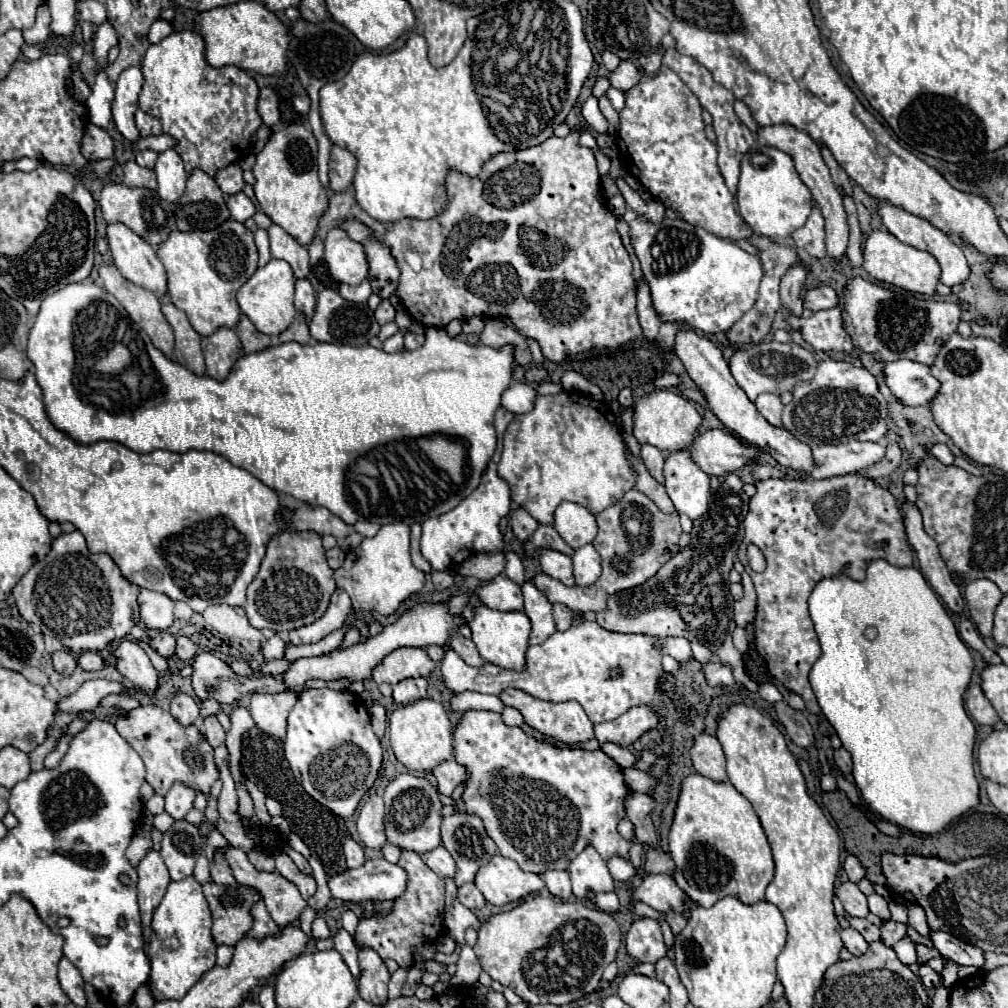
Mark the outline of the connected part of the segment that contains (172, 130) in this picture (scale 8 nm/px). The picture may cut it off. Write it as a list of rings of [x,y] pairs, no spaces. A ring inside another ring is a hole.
[[[181,30],[169,34],[159,44],[149,46],[141,70],[145,76],[145,86],[139,94],[139,108],[151,114],[153,118],[159,118],[163,132],[177,140],[175,150],[183,158],[187,174],[191,174],[193,168],[201,168],[203,172],[215,178],[215,174],[221,168],[239,162],[251,152],[251,136],[263,124],[261,116],[257,114],[259,88],[255,80],[237,66],[223,66],[223,68],[209,66],[205,60],[205,40],[201,34],[193,30]]]

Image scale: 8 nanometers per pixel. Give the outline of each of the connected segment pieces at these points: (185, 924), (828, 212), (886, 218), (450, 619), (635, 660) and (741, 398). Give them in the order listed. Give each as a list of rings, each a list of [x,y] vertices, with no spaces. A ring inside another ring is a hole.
[[[189,876],[179,882],[171,882],[161,904],[157,906],[151,922],[151,940],[149,940],[149,990],[155,1000],[179,1000],[185,992],[215,966],[215,948],[211,936],[211,910],[203,896],[201,884]]]
[[[775,124],[775,126],[759,126],[757,130],[757,142],[761,146],[773,146],[773,148],[779,148],[787,154],[793,156],[795,164],[797,164],[797,172],[801,174],[803,182],[811,188],[821,212],[823,212],[823,218],[825,218],[825,232],[827,232],[827,258],[831,260],[831,264],[837,268],[841,258],[845,256],[845,250],[847,250],[847,244],[849,244],[849,226],[847,226],[847,214],[845,214],[845,208],[843,208],[843,202],[841,202],[841,194],[837,192],[831,176],[829,176],[829,168],[825,166],[823,158],[821,158],[821,152],[819,152],[819,146],[817,142],[803,130],[797,130],[795,126],[789,126],[789,124]]]
[[[881,204],[879,208],[879,214],[883,218],[883,224],[887,226],[887,230],[899,238],[901,242],[917,248],[917,250],[925,250],[929,254],[933,254],[941,266],[941,278],[939,282],[943,282],[945,286],[957,286],[957,284],[965,284],[969,280],[969,274],[971,274],[971,268],[967,264],[967,258],[965,258],[965,252],[961,246],[957,246],[945,232],[941,232],[939,228],[935,228],[933,224],[929,224],[927,220],[919,218],[919,216],[913,216],[901,208],[893,208],[893,206],[887,206],[887,204]]]
[[[447,600],[443,602],[419,602],[411,608],[407,608],[395,622],[387,624],[377,636],[369,636],[365,642],[353,644],[349,648],[337,648],[331,654],[323,656],[313,656],[313,658],[299,658],[289,664],[289,668],[281,674],[281,684],[285,690],[293,694],[301,694],[307,690],[307,680],[341,680],[347,678],[349,682],[363,682],[371,678],[371,672],[379,666],[379,662],[393,650],[403,648],[403,646],[415,646],[415,648],[427,648],[431,644],[435,646],[445,646],[449,638],[459,630],[459,626],[467,624],[461,614],[451,614]]]
[[[581,622],[571,626],[569,630],[555,632],[543,644],[529,646],[527,668],[523,672],[505,670],[495,664],[471,668],[451,648],[447,648],[445,658],[441,660],[441,670],[443,680],[451,692],[475,690],[485,694],[499,694],[501,690],[517,688],[547,702],[577,700],[591,722],[605,722],[619,718],[631,706],[661,702],[657,684],[659,678],[665,674],[661,666],[663,654],[677,658],[681,664],[693,660],[691,646],[685,638],[621,634],[601,628],[597,622]]]
[[[681,330],[677,334],[675,340],[675,354],[679,356],[679,360],[685,364],[691,380],[701,388],[701,392],[705,394],[709,408],[713,410],[713,414],[725,424],[725,428],[741,438],[745,438],[749,444],[765,450],[769,456],[773,456],[777,460],[777,464],[793,468],[801,474],[811,474],[815,470],[815,462],[813,462],[813,452],[811,446],[807,446],[805,442],[797,440],[793,434],[789,434],[783,428],[771,426],[755,408],[755,404],[747,398],[747,394],[737,386],[735,378],[729,372],[729,364],[723,358],[721,350],[709,342],[707,338],[695,334],[693,330]]]

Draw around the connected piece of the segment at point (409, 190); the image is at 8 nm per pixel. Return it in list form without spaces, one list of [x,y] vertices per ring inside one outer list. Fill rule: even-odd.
[[[471,18],[467,20],[467,28],[469,28],[469,36],[461,48],[461,52],[457,54],[457,58],[445,66],[445,68],[433,68],[429,58],[427,58],[427,42],[423,36],[419,34],[413,34],[407,42],[405,48],[393,52],[393,54],[371,54],[371,52],[363,52],[361,56],[357,56],[355,64],[351,66],[349,74],[345,78],[341,78],[341,82],[329,82],[329,86],[323,86],[319,92],[319,106],[320,115],[323,123],[323,128],[329,136],[329,140],[339,146],[339,148],[345,148],[349,152],[353,152],[359,160],[359,166],[357,166],[357,174],[355,174],[355,182],[353,182],[353,188],[355,188],[355,198],[359,202],[359,206],[371,216],[375,218],[377,222],[381,224],[393,224],[401,218],[419,218],[419,220],[429,220],[429,218],[435,218],[437,214],[443,212],[443,208],[447,206],[447,188],[445,188],[445,178],[449,174],[449,170],[455,170],[455,172],[461,172],[465,176],[479,176],[481,174],[481,168],[483,164],[493,158],[495,154],[501,154],[501,152],[511,152],[511,150],[521,150],[521,148],[529,148],[525,138],[527,134],[523,132],[523,126],[527,124],[527,118],[525,122],[517,122],[517,116],[513,116],[511,122],[501,122],[499,120],[495,122],[495,116],[489,116],[489,112],[485,112],[483,104],[481,104],[481,98],[479,98],[479,92],[475,90],[475,80],[473,80],[473,50],[475,50],[475,40],[479,40],[479,20],[477,18]]]

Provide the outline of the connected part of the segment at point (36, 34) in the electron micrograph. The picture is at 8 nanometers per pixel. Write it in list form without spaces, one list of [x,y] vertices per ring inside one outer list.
[[[41,2],[41,6],[37,8],[37,18],[35,24],[29,30],[23,30],[23,38],[27,44],[43,44],[45,40],[49,40],[51,30],[49,30],[49,6],[45,2]]]

